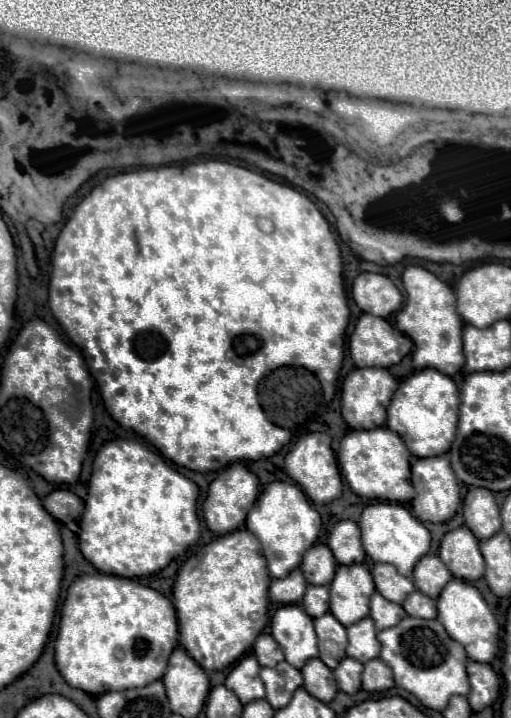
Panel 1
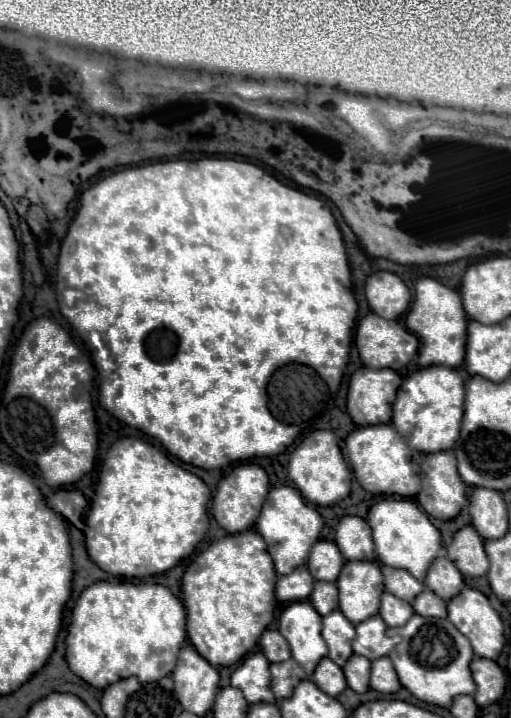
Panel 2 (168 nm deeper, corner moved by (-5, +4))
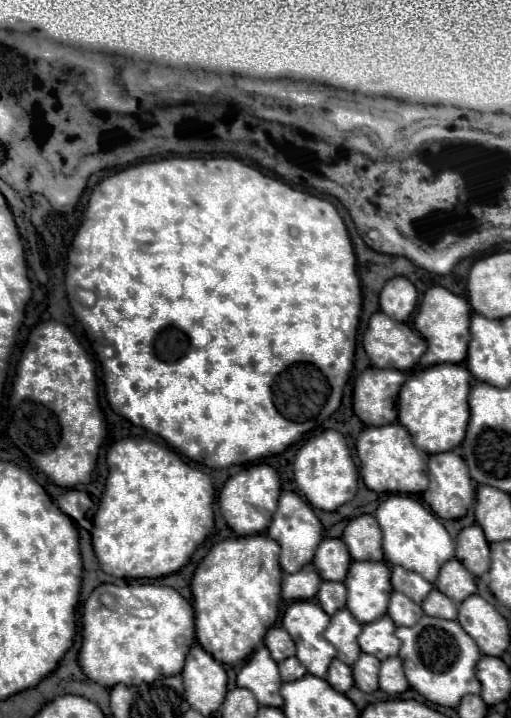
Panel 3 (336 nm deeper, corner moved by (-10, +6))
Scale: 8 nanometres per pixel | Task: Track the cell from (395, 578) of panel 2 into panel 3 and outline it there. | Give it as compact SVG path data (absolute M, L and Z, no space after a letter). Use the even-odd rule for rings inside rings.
M393 566L391 584L393 584L393 590L409 596L417 604L421 604L425 600L425 596L433 590L433 584L427 582L427 580L423 580L423 576L419 576L417 572L399 568L399 566Z

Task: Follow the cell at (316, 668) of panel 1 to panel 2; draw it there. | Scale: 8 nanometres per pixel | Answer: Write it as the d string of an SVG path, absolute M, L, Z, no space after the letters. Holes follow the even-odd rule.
M322 658L322 662L316 666L312 674L312 682L330 696L338 696L346 688L346 678L342 668L334 664L330 658Z

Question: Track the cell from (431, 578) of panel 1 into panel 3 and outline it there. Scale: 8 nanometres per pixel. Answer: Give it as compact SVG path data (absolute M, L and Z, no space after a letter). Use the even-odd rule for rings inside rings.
M449 560L437 578L435 584L445 596L449 596L455 602L463 602L467 596L477 592L477 584L475 584L475 576L459 562L459 560Z

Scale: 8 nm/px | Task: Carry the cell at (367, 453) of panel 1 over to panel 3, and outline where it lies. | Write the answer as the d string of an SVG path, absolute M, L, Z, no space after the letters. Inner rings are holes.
M401 424L369 426L357 438L357 456L361 460L361 478L373 492L401 492L423 494L427 490L427 460L425 454L415 448L409 432Z

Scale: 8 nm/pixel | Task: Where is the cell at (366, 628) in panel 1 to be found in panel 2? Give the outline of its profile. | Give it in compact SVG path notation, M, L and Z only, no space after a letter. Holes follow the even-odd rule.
M376 614L360 624L356 624L356 638L352 642L354 654L376 660L386 656L394 648L394 640L386 636L386 624Z

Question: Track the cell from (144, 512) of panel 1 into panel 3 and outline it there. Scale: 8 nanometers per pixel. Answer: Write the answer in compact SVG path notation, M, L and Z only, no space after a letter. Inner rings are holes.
M127 437L113 444L107 452L109 478L95 514L93 550L103 572L117 578L161 578L181 570L197 546L213 530L213 484L211 478L189 466L177 452L153 440Z

